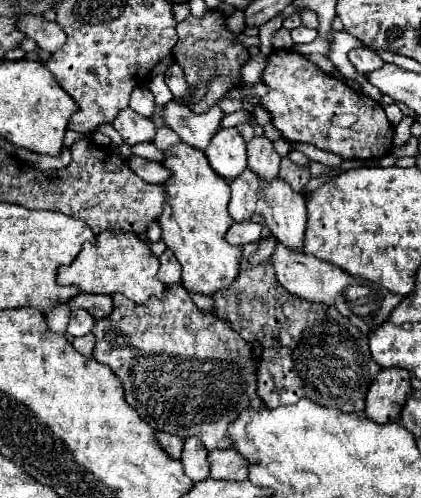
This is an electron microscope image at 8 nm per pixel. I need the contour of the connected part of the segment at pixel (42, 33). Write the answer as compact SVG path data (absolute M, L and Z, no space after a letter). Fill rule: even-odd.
M22 14L20 18L20 30L36 40L40 50L46 50L50 54L54 54L56 50L60 50L66 44L66 34L64 30L60 30L60 26L56 22L48 22L42 16L32 16L32 14Z

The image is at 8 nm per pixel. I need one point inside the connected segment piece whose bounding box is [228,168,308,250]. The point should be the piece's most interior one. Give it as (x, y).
(284, 211)

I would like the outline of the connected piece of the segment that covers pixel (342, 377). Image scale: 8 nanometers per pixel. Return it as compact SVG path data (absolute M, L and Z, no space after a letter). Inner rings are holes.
M276 238L242 246L238 276L230 286L212 294L214 300L212 314L218 314L222 320L228 320L230 326L246 342L258 342L262 346L262 354L258 360L258 396L266 406L278 408L278 406L296 404L300 398L308 398L326 408L338 408L344 412L362 412L364 394L368 392L372 378L380 372L380 366L370 356L368 336L360 334L360 330L348 318L344 318L334 306L308 302L284 290L276 282L270 264L270 254L274 246L276 246Z

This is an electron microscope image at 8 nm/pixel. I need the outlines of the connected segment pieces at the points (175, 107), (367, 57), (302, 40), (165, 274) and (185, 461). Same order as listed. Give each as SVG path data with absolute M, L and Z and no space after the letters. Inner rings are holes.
M170 100L162 108L164 124L198 150L204 150L204 146L208 146L212 134L216 134L216 130L220 128L222 116L224 112L218 106L212 106L212 110L208 110L206 114L194 114L178 100Z
M356 48L356 50L350 50L348 52L348 60L356 66L356 70L360 74L366 74L366 72L372 72L376 68L380 68L384 62L380 60L380 56L368 48Z
M300 26L300 28L294 28L292 30L292 40L296 42L296 44L310 44L312 40L316 40L316 30L310 30L310 28L306 28L306 26Z
M166 250L160 258L160 270L158 270L158 280L164 286L174 286L180 284L180 274L182 274L182 266L178 264L178 260L174 258L174 254L170 250Z
M186 438L184 440L184 450L182 450L182 466L184 466L184 472L186 476L192 480L192 482L200 482L204 478L208 478L208 472L210 472L210 466L208 466L208 450L204 448L204 444L200 442L200 438Z

